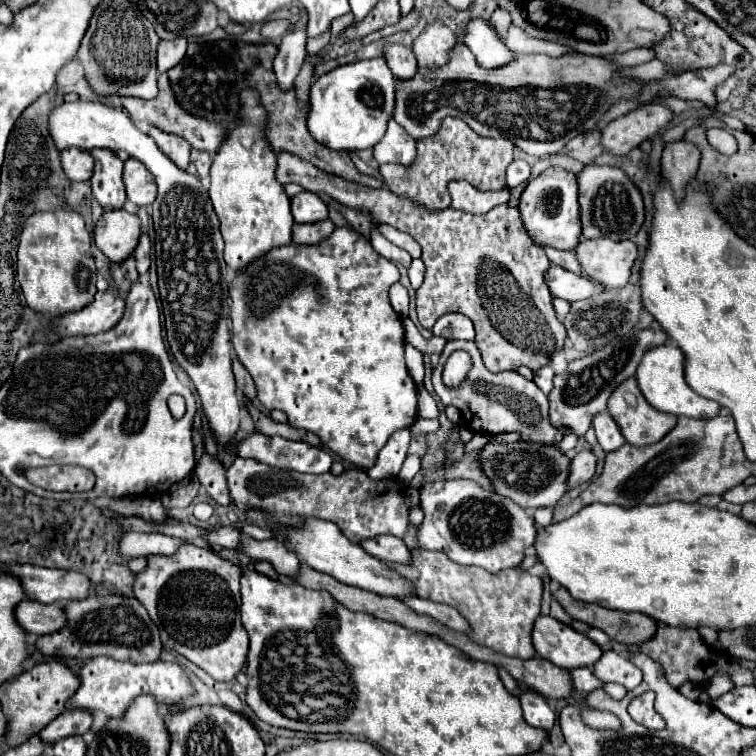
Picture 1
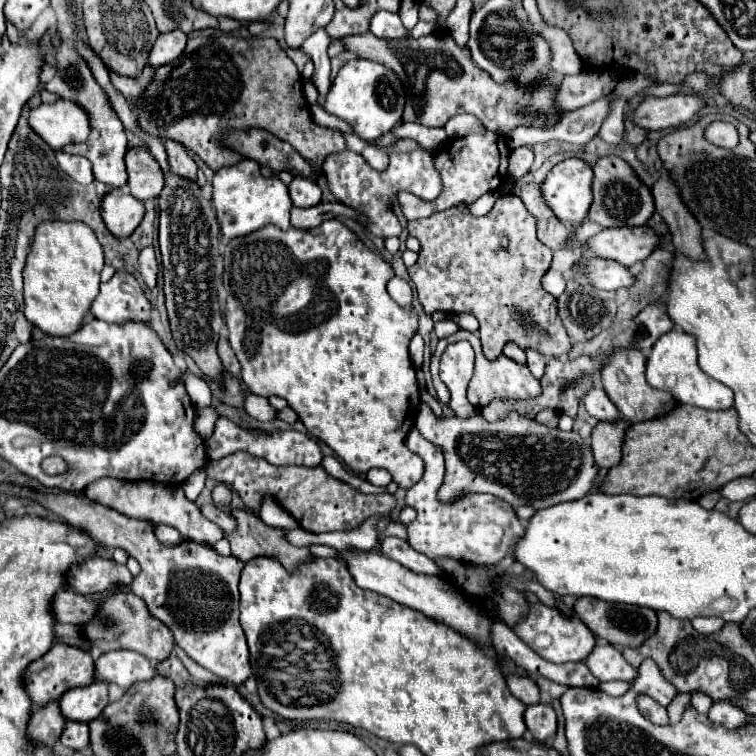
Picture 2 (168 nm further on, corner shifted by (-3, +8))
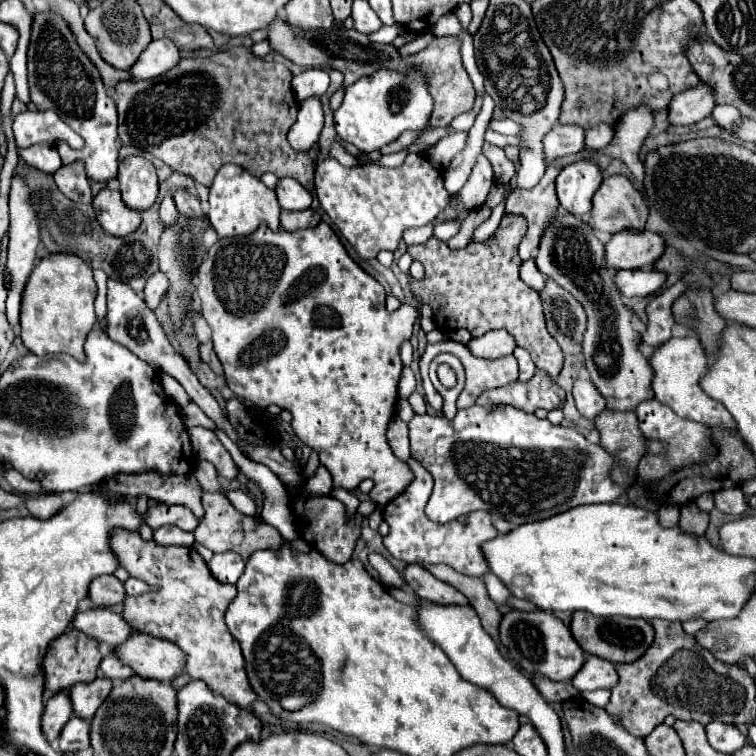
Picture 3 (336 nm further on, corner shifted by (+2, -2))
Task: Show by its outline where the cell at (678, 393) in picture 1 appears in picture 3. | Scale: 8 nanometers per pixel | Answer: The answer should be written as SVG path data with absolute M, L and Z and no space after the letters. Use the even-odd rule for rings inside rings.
M697 336L687 338L671 338L665 344L661 344L655 354L649 358L655 376L653 376L653 392L659 402L669 406L677 416L695 420L701 424L707 424L711 428L719 426L727 432L737 432L737 424L733 416L729 416L727 408L707 396L701 388L701 378L707 374L707 354L703 352L703 346L699 344Z

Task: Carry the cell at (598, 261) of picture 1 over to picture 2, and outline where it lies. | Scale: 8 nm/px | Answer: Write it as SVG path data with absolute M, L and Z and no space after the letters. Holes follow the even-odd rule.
M650 226L606 228L592 236L586 246L594 256L616 260L630 268L648 258L648 254L658 246L658 236Z

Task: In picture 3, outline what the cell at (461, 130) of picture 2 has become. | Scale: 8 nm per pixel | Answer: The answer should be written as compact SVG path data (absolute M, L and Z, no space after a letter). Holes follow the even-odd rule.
M485 142L483 152L485 152L485 158L487 158L487 160L491 162L491 166L493 166L493 172L495 172L497 182L509 184L509 180L515 176L515 164L511 164L511 160L505 156L503 148L497 148L497 146Z

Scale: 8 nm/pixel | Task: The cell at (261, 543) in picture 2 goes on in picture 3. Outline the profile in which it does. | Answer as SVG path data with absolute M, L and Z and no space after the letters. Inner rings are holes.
M203 492L201 496L203 508L205 508L205 516L199 522L199 526L195 528L193 536L199 544L203 544L205 548L213 550L213 552L237 552L241 554L245 560L261 548L279 548L283 544L283 538L279 536L279 532L275 532L275 528L271 528L269 524L261 524L251 516L241 514L223 494L213 494L213 492Z

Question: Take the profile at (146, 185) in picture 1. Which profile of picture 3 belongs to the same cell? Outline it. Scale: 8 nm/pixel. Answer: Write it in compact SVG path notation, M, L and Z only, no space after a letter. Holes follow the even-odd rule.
M127 156L119 164L119 190L123 202L133 210L147 210L159 194L155 166L141 156Z

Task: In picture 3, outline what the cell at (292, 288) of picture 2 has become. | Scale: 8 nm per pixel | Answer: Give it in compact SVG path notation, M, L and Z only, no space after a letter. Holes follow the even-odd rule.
M319 222L315 228L305 228L305 230L295 230L295 232L287 232L283 228L277 232L271 232L265 224L261 224L257 228L257 232L249 234L249 236L217 240L209 248L207 258L197 268L197 294L201 300L201 316L213 330L213 348L215 348L217 358L223 364L227 386L233 390L233 394L237 398L251 402L259 408L277 404L283 410L289 410L293 414L293 430L295 430L297 438L319 452L321 464L333 476L333 488L355 490L361 484L361 480L371 478L374 482L374 487L369 493L371 500L377 505L386 506L411 484L411 480L413 480L411 468L405 462L401 462L399 458L395 458L395 454L391 452L391 448L387 444L385 432L387 432L389 420L395 416L395 406L397 406L397 382L399 382L399 374L403 368L401 358L399 358L399 344L403 340L411 338L413 322L418 320L419 311L411 305L403 304L402 310L389 314L385 310L383 286L351 260L351 256L347 254L347 250L343 248L337 234L331 230L331 226L327 222Z

